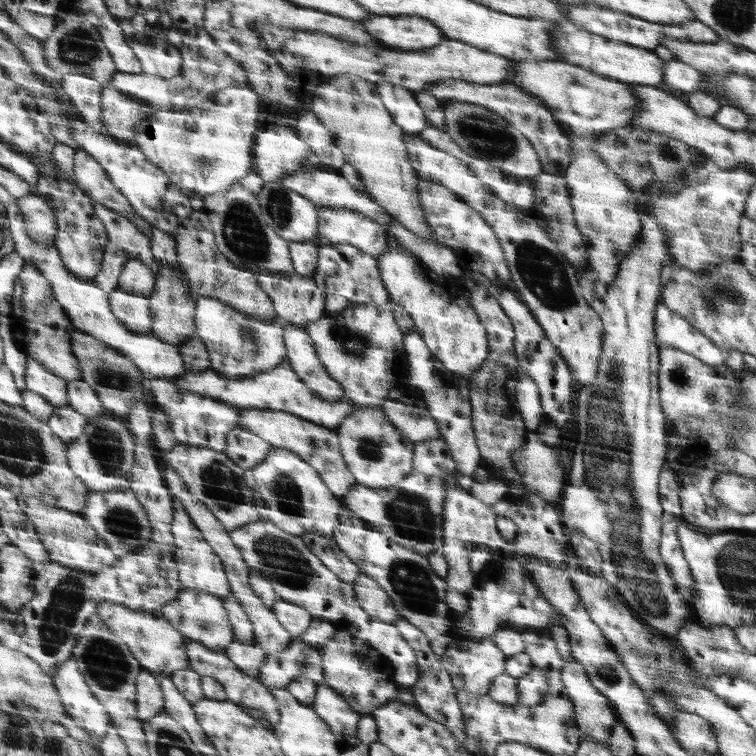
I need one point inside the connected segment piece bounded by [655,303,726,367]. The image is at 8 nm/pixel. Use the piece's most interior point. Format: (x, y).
(671, 330)

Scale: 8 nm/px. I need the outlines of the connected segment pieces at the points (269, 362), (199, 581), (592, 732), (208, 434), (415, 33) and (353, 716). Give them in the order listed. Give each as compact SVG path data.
M200 295L196 304L196 334L206 345L211 357L210 370L228 378L243 378L259 372L272 370L285 362L287 358L286 336L284 336L282 322L266 322L248 318L244 313L236 312L221 300Z
M172 497L173 521L171 533L175 546L174 556L178 569L179 584L188 588L196 588L202 592L212 593L220 598L227 597L231 588L224 570L223 562L216 556L212 547L206 542L198 527L192 522L183 504L176 497Z
M574 657L562 669L561 679L568 697L574 702L580 733L596 742L605 742L612 733L610 726L616 722L608 698L592 685L584 666Z
M155 377L147 382L152 398L170 422L172 434L180 444L206 447L224 453L229 431L239 426L240 408L224 401L190 391L182 391L172 378Z
M370 15L359 21L368 33L386 46L402 50L435 47L445 38L443 32L431 21L421 16Z
M318 684L315 700L310 705L339 741L340 752L361 743L357 725L362 714L355 712L338 692L326 684Z

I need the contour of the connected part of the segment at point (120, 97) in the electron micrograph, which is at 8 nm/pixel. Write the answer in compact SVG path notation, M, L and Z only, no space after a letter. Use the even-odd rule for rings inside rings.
M112 86L104 88L102 92L104 127L112 128L112 136L118 140L130 144L135 135L137 124L148 120L154 114L154 108L134 96L122 94L114 90Z

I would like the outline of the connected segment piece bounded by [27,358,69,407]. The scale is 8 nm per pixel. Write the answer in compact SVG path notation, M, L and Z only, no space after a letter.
M29 358L27 368L28 389L45 396L55 406L69 406L67 397L67 381L55 372L46 368L35 358Z

